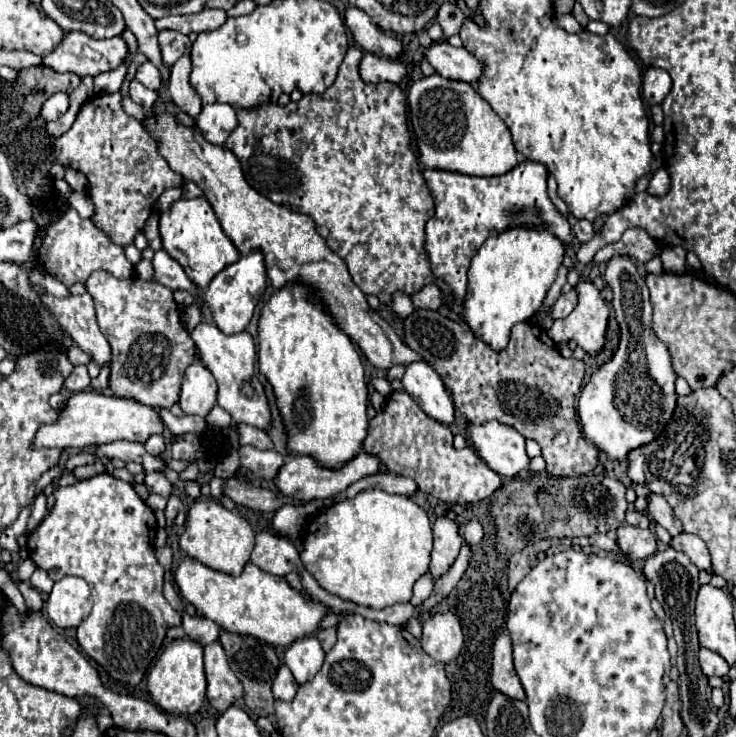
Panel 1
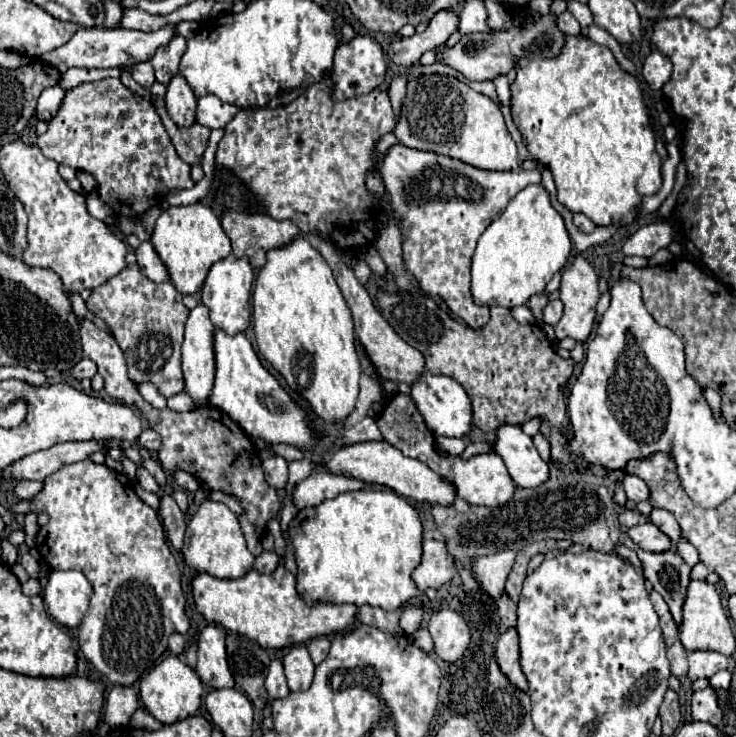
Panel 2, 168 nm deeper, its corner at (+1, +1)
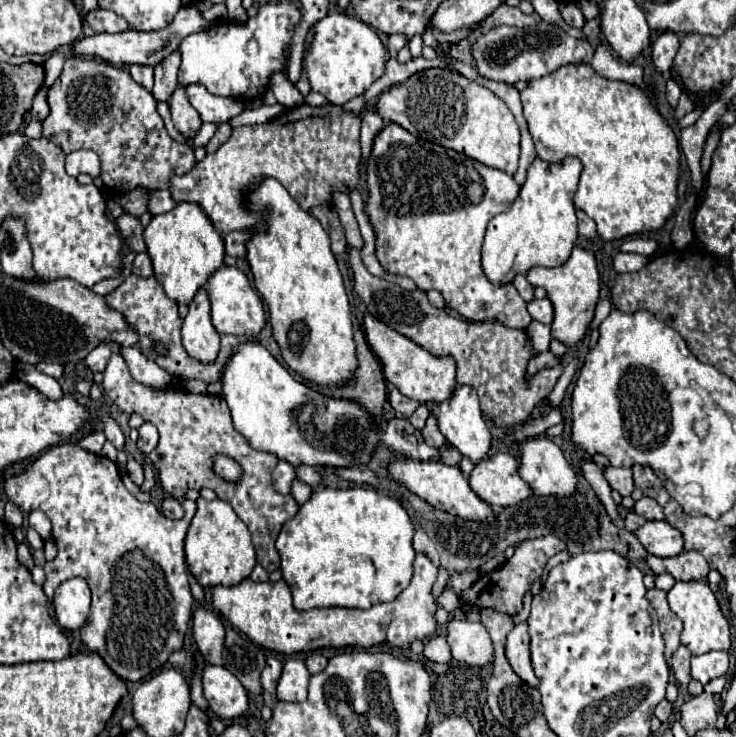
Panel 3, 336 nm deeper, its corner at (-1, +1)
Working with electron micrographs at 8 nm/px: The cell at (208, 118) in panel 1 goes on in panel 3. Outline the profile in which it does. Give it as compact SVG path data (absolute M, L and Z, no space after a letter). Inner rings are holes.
M201 84L185 86L191 106L201 114L203 122L227 122L243 112L243 102L237 98L221 98L209 94Z

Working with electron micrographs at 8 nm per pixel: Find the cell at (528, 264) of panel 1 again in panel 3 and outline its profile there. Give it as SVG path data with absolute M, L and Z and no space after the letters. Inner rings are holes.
M565 156L563 162L545 162L541 158L533 160L533 164L527 170L527 180L521 186L519 196L513 202L511 210L495 216L487 226L487 234L483 242L483 272L487 274L491 282L507 284L513 280L517 272L527 274L527 270L533 266L553 268L553 266L563 264L569 258L573 244L577 240L577 216L575 216L573 196L579 184L581 170L583 170L583 164L575 156Z

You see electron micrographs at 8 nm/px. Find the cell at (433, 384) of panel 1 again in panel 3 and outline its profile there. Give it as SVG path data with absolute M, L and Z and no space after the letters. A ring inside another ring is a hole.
M459 386L453 392L453 398L441 402L439 412L435 410L437 422L439 422L439 430L443 432L443 436L447 438L449 444L453 444L463 456L467 456L473 464L483 462L485 458L489 458L489 450L491 450L491 432L481 416L481 408L479 408L479 398L473 386Z

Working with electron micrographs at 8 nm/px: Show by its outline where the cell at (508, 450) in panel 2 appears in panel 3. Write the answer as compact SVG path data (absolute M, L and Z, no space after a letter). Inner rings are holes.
M533 438L521 446L519 474L541 496L573 496L577 476L561 448L547 438Z

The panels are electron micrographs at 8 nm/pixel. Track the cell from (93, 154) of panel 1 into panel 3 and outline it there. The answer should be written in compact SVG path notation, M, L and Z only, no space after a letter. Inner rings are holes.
M71 56L61 76L53 82L47 94L49 102L49 116L43 122L43 136L63 148L63 152L73 150L93 150L101 160L101 180L107 188L123 194L137 186L153 192L159 188L169 186L169 176L187 174L195 166L193 148L189 144L177 144L165 130L163 118L157 112L157 100L151 96L149 90L139 86L125 68L117 68L109 62L99 58L87 56Z

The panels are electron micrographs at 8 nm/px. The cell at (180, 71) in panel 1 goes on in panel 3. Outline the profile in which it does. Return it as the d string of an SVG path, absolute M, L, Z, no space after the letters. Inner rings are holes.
M179 86L171 100L169 100L169 108L171 108L171 116L175 122L175 128L185 136L185 138L195 138L197 132L201 130L201 116L199 112L189 104L185 90Z

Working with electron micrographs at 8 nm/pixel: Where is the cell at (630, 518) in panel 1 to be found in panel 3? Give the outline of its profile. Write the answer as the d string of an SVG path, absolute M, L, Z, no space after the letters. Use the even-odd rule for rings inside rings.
M629 510L623 522L625 522L625 528L627 528L629 532L635 532L635 530L637 530L639 526L643 526L647 520L645 520L643 516L639 516L639 514L635 514L635 512L631 512L631 510Z

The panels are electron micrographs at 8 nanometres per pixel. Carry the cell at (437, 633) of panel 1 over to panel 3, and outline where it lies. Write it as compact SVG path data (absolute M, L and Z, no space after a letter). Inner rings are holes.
M453 618L447 624L447 642L453 658L469 666L487 666L493 662L493 644L481 622Z

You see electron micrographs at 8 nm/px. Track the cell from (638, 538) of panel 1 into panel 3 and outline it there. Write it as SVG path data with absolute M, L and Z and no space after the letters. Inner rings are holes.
M665 520L645 522L635 536L653 556L677 556L683 552L683 538L675 526L669 526Z

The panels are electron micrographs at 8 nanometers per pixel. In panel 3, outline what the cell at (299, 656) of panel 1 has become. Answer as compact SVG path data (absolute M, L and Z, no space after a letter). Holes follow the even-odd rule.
M289 660L277 684L277 698L283 702L303 702L307 698L309 672L303 660Z

